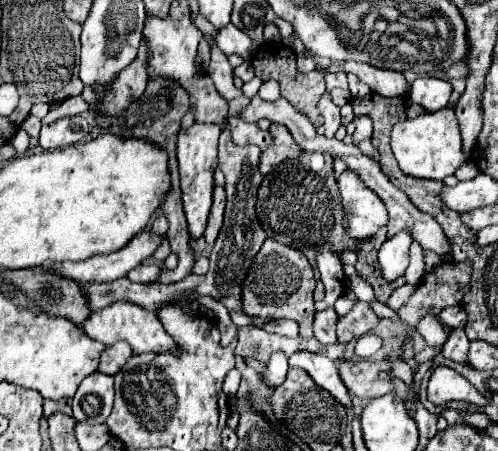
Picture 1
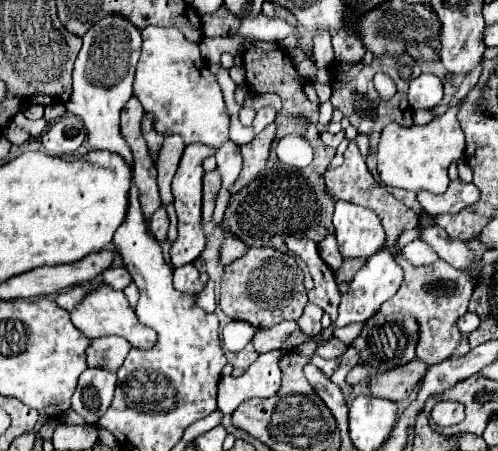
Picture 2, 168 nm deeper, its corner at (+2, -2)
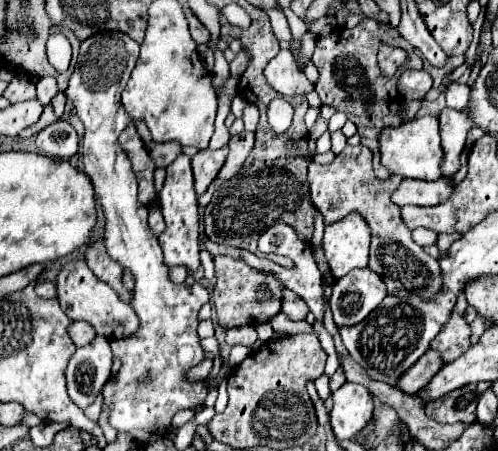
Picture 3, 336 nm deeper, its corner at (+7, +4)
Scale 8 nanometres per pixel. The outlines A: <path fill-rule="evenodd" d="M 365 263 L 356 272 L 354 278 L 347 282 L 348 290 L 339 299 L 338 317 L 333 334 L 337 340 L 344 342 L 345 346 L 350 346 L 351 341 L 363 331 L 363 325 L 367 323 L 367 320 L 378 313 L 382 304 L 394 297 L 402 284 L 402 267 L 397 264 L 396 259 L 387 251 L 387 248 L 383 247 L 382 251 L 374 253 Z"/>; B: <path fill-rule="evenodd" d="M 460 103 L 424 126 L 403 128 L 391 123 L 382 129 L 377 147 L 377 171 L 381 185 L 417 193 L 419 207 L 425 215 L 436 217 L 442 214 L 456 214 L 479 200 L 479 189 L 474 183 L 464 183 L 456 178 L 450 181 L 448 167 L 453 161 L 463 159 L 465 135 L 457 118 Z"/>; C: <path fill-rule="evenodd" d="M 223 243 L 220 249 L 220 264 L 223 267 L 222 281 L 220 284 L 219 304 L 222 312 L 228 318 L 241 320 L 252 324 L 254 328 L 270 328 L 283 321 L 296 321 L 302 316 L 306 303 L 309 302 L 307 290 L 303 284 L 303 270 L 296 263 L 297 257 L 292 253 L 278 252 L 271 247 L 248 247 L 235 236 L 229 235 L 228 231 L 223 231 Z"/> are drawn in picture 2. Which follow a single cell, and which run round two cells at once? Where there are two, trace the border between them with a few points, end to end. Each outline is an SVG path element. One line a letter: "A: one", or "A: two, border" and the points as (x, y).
A: two, border (363, 324), (355, 322), (347, 326), (335, 326)
B: two, border (451, 181), (442, 193), (435, 194), (424, 189), (417, 193)
C: two, border (249, 247), (245, 252), (223, 267)

